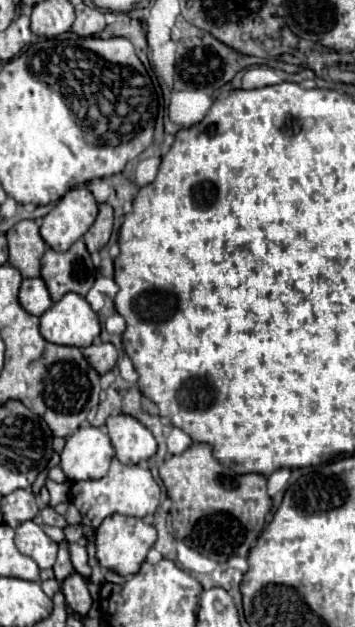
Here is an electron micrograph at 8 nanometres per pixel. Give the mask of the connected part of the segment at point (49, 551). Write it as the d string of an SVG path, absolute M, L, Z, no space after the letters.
M26 521L16 529L16 547L22 555L32 557L40 569L54 567L58 545L34 523Z

